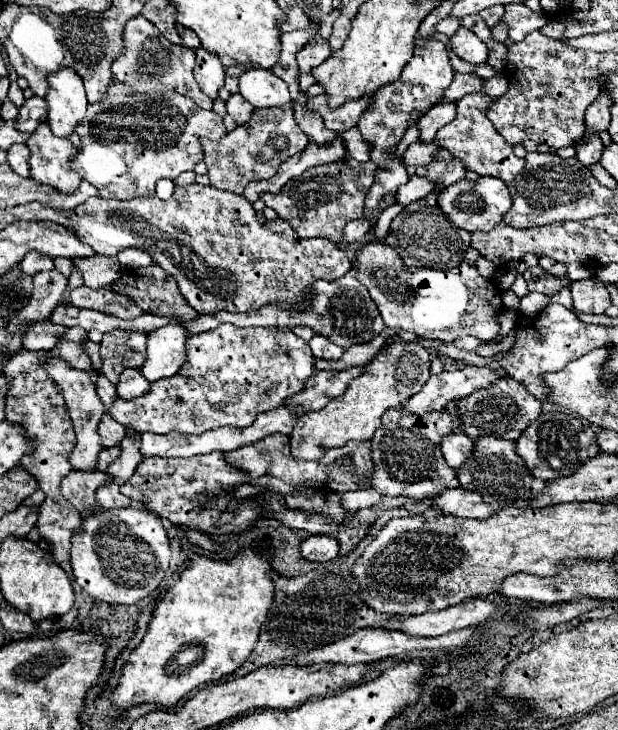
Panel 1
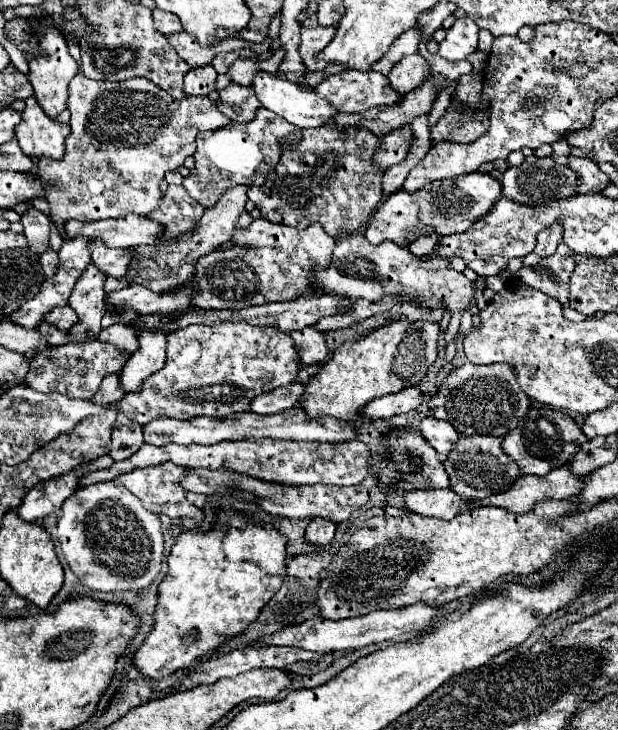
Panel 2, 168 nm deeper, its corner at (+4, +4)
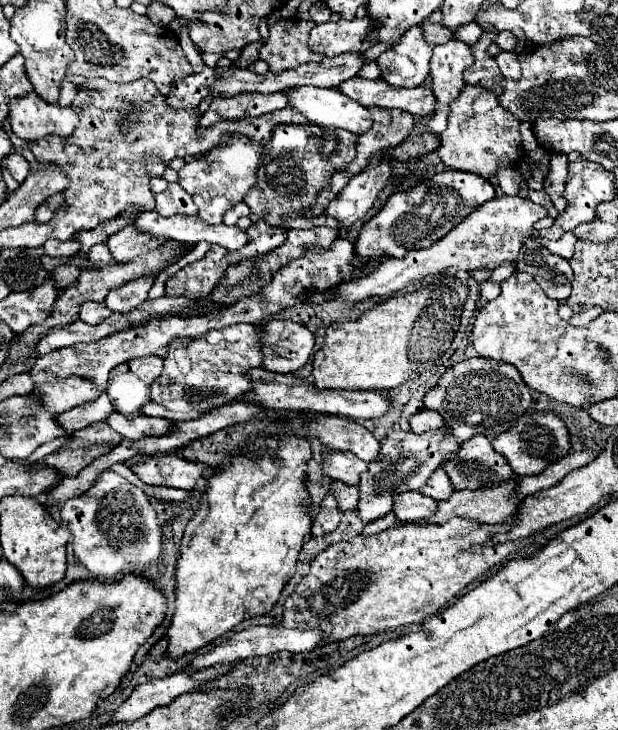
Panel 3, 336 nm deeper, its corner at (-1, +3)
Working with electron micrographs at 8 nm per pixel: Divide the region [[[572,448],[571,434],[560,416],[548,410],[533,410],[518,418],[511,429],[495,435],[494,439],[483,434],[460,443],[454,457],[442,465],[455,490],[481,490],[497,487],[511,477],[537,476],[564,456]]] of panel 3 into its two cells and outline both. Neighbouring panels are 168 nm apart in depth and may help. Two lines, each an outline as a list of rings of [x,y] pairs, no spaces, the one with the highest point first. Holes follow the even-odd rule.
[[[533,410],[518,418],[511,429],[492,439],[493,448],[508,460],[515,476],[537,476],[564,456],[572,448],[571,434],[560,416],[548,410]]]
[[[475,434],[472,438],[460,443],[454,457],[446,460],[442,467],[457,491],[497,487],[515,476],[515,472],[508,464],[508,460],[493,448],[492,439],[483,436],[483,434]]]

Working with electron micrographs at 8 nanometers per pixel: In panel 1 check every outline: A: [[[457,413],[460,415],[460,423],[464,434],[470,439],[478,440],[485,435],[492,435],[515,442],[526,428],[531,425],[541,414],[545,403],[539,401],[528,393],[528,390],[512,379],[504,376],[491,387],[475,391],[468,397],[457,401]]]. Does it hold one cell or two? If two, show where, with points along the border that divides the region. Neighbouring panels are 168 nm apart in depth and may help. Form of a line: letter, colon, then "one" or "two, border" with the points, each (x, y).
A: one

